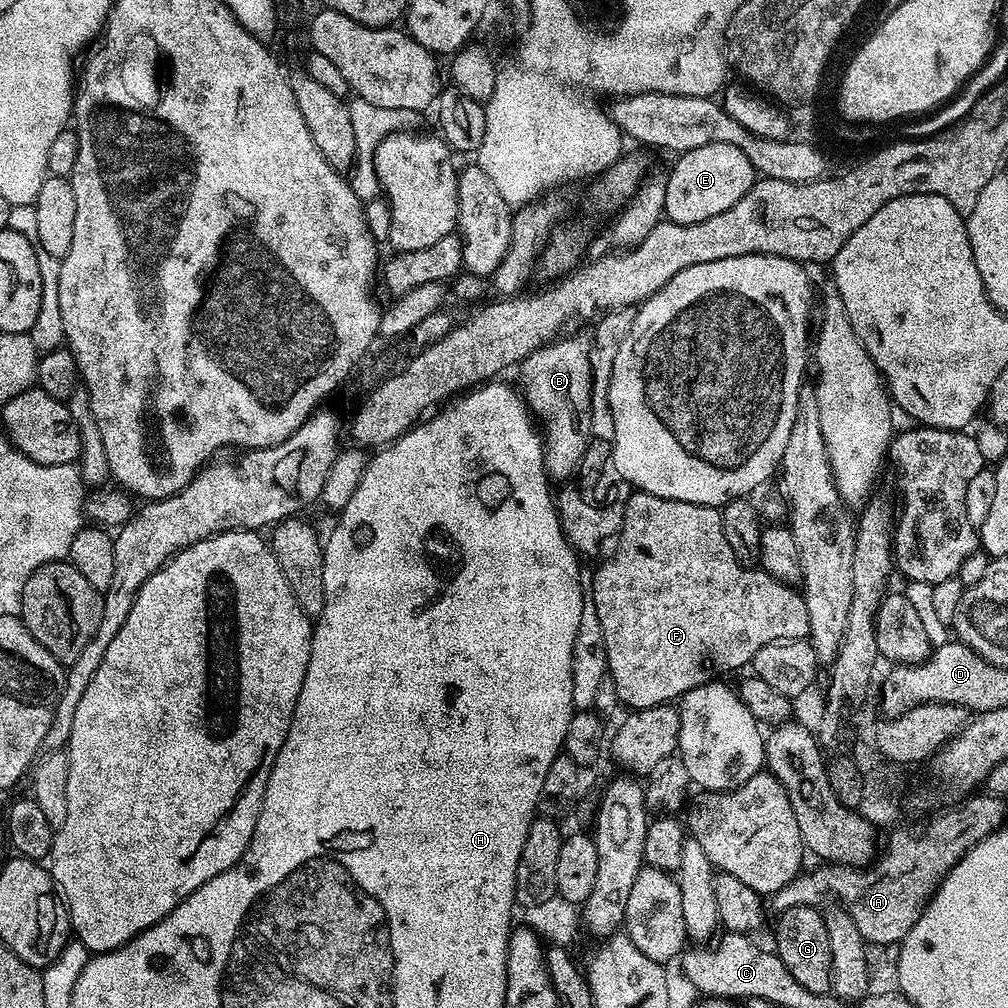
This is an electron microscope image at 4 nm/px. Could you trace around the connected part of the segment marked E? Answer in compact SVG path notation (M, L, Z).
M726 142L698 146L689 152L679 153L675 160L676 165L667 169L664 215L676 224L706 222L706 218L714 218L714 214L730 210L730 206L747 194L758 179L750 158L746 158L738 146Z

